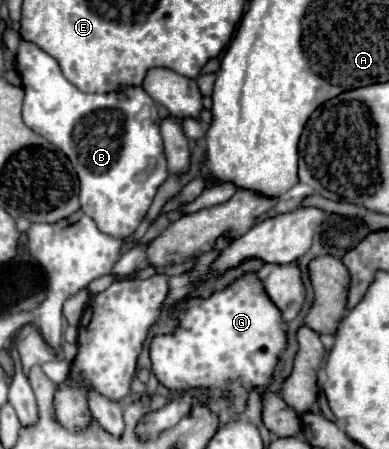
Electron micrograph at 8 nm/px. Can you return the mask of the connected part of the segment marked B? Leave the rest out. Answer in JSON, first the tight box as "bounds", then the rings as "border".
{"bounds":[17,38,169,236],"border":[[[23,38],[19,40],[17,50],[17,72],[25,90],[23,122],[35,134],[55,144],[71,160],[81,184],[81,210],[93,216],[101,232],[109,236],[131,236],[137,230],[141,218],[147,214],[159,184],[169,174],[159,134],[157,104],[153,98],[141,86],[121,86],[119,92],[107,94],[81,92],[63,76],[59,62],[51,54],[41,50],[35,42],[27,42]]]}

